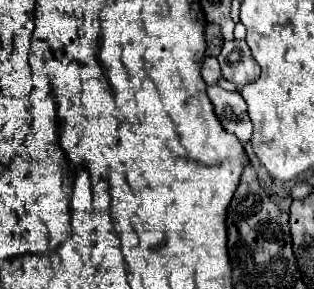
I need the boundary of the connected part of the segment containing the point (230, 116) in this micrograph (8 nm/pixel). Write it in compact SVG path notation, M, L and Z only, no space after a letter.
M208 86L206 94L214 106L214 114L222 128L234 134L240 142L248 142L252 136L252 124L246 112L246 102L238 92L226 92L220 86Z

